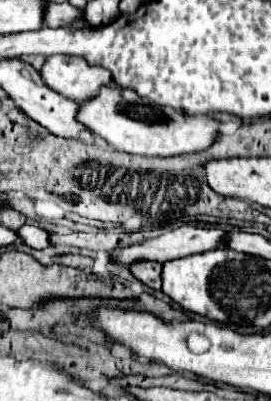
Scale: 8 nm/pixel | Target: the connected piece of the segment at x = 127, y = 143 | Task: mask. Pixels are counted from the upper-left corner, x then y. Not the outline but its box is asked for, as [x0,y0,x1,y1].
[79,86,219,156]

